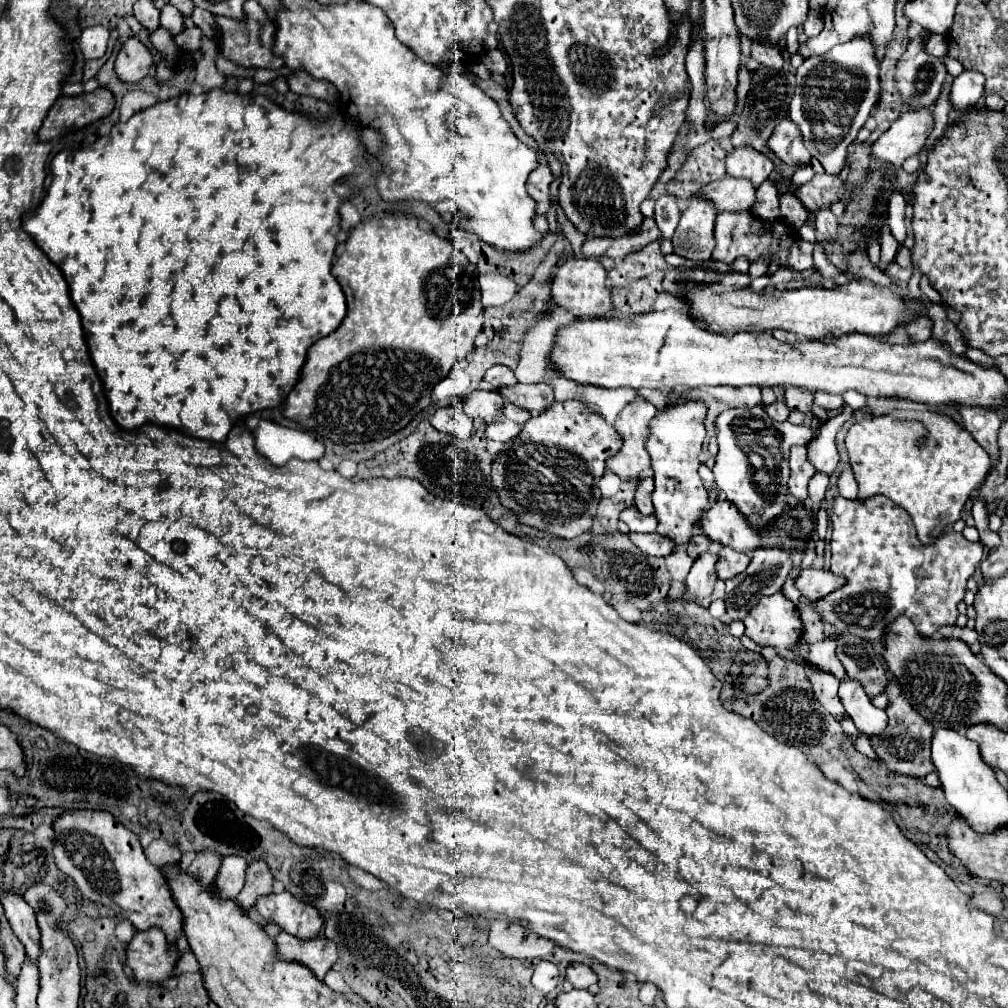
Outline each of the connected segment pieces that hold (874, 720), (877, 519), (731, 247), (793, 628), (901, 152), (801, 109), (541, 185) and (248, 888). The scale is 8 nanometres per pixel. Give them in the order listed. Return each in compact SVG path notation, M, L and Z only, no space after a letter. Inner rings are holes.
M844 680L838 690L838 698L850 718L854 720L856 728L860 734L866 738L872 736L882 736L886 724L888 724L888 714L880 708L876 708L868 696L864 696L864 688L852 680Z
M836 496L830 522L830 570L846 576L848 582L832 596L812 604L824 622L864 640L882 640L886 624L896 616L908 616L924 636L956 622L956 606L964 598L966 582L984 556L980 542L968 542L960 532L948 532L932 546L924 546L916 538L908 512L886 496L872 496L864 502Z
M744 210L744 212L720 212L714 224L714 238L716 238L716 248L712 252L714 260L732 264L738 256L748 256L752 262L758 256L768 256L768 258L778 258L782 262L782 268L786 268L788 250L798 240L798 234L790 224L762 222L750 210Z
M776 592L774 596L762 598L752 608L752 612L748 612L748 616L744 618L744 626L746 626L746 632L744 634L750 640L754 640L758 646L770 646L770 648L776 650L776 654L782 660L794 660L798 664L804 664L804 660L794 654L794 648L796 648L796 644L798 644L798 640L802 636L800 614L798 614L798 608L782 592Z
M910 108L876 140L872 154L876 160L890 162L900 168L908 156L914 156L924 148L932 128L934 116L930 108Z
M868 34L854 36L850 42L838 44L822 56L810 56L796 70L796 90L794 90L794 98L790 102L788 114L790 114L790 120L800 128L804 146L824 166L826 174L838 176L844 170L846 158L848 158L848 146L856 142L858 130L866 124L872 108L880 100L880 94L882 94L882 86L880 86L878 58L876 58L872 38Z
M540 164L528 178L528 194L536 200L536 214L546 214L550 208L550 184L554 176L546 164Z
M256 862L256 864L250 864L246 868L246 882L244 882L244 888L242 892L236 896L236 904L240 906L242 912L250 912L256 904L256 900L264 894L270 894L272 892L272 884L274 884L274 878L270 874L270 868L264 864L264 862Z

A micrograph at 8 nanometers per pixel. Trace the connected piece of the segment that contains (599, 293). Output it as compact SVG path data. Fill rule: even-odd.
M570 258L562 266L558 266L558 272L552 282L552 300L558 306L570 310L576 318L604 316L614 308L610 290L606 288L606 270L596 258Z

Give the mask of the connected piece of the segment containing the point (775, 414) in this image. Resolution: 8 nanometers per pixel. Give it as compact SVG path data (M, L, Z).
M778 392L778 398L776 398L770 406L766 406L766 414L768 414L772 420L776 420L776 422L784 422L784 420L788 418L790 410L788 410L788 406L786 406L786 400L784 400L784 394L782 394L782 392Z

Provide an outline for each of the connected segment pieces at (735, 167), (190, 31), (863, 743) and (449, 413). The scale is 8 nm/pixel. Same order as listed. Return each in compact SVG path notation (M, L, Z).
M738 148L726 156L726 174L732 178L746 178L758 188L774 170L774 164L754 148Z
M186 28L182 34L176 36L176 44L180 48L184 48L184 50L190 50L190 52L200 50L200 46L202 46L202 32L198 28Z
M858 736L858 740L856 740L856 750L858 750L860 754L864 754L866 758L870 758L870 760L878 760L878 756L876 756L870 740L864 740L864 736Z
M446 406L446 408L438 408L432 418L430 424L440 430L440 432L448 432L456 438L468 438L472 434L472 418L466 416L460 408L456 406Z

